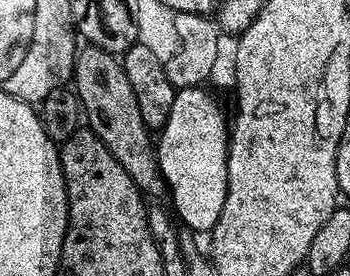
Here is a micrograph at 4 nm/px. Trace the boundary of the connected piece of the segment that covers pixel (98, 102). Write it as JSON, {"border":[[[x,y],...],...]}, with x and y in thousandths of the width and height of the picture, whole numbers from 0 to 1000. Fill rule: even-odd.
{"border":[[[234,167],[220,174],[211,203],[206,315],[223,333],[234,413],[254,471],[269,478],[271,504],[297,511],[320,569],[331,569],[331,583],[354,598],[354,627],[377,641],[394,681],[420,696],[429,688],[440,714],[451,714],[460,692],[466,703],[477,688],[477,670],[451,594],[446,518],[434,500],[431,464],[417,457],[411,424],[400,424],[389,337],[377,337],[377,308],[366,308],[366,279],[354,264],[340,203],[294,170]]]}

